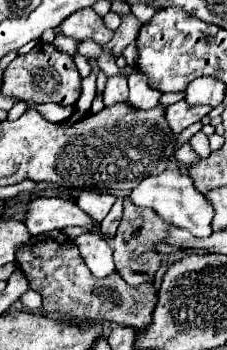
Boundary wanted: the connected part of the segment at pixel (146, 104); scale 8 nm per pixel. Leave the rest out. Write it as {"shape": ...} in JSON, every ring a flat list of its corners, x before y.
{"shape":[[133,70,133,74,129,76,129,98,127,104,137,108,137,110,151,110,159,104,161,92,153,92,147,86,145,76,141,76,137,70]]}

